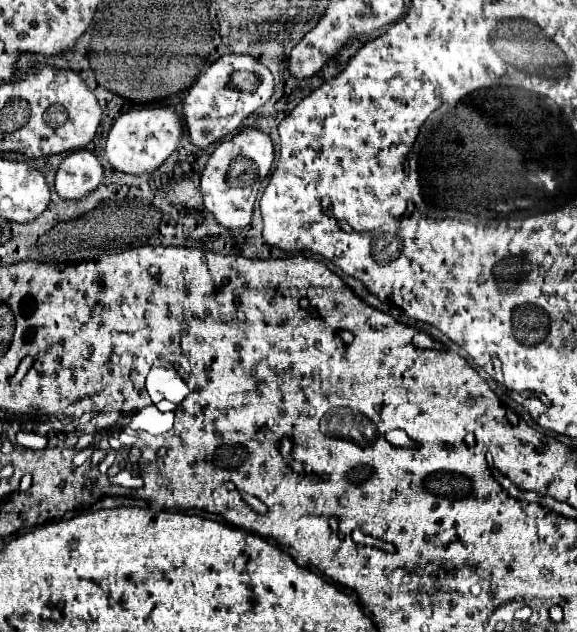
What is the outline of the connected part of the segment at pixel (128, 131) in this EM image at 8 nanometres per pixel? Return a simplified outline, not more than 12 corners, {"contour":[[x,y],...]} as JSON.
{"contour":[[172,105],[128,111],[104,151],[110,165],[152,173],[184,133]]}

